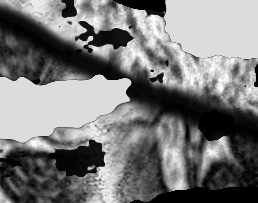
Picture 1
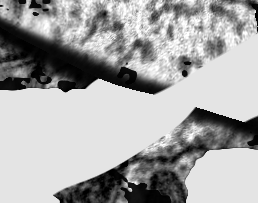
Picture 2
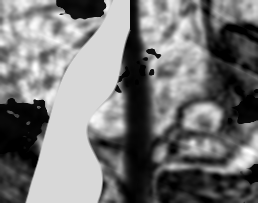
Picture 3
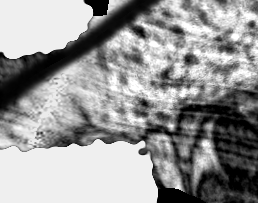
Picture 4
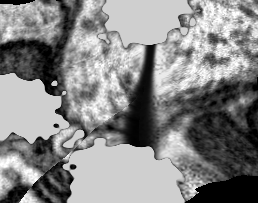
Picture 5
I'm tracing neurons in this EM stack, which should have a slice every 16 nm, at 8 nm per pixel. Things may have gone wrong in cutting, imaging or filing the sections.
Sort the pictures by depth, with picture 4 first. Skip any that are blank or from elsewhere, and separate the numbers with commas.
4, 1, 5, 2, 3

